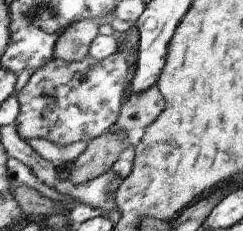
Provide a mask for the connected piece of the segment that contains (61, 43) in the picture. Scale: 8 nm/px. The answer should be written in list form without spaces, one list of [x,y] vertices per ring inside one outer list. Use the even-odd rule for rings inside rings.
[[[87,18],[69,24],[55,42],[54,58],[69,62],[83,60],[88,56],[89,46],[99,34],[99,27],[103,21],[103,18],[93,20]]]

